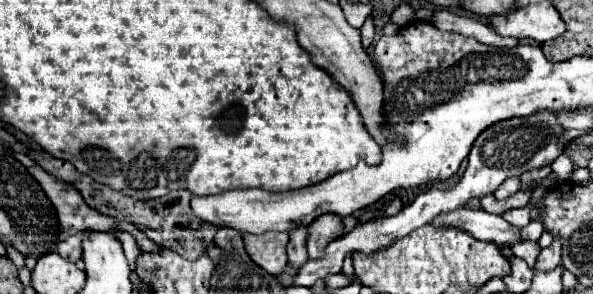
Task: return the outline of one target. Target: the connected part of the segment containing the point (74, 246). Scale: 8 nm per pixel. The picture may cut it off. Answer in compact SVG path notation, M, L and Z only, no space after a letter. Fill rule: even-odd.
M78 231L74 235L70 235L66 241L60 241L56 251L60 255L64 255L66 259L72 259L72 261L78 261L82 257L82 239L92 233L92 231Z

